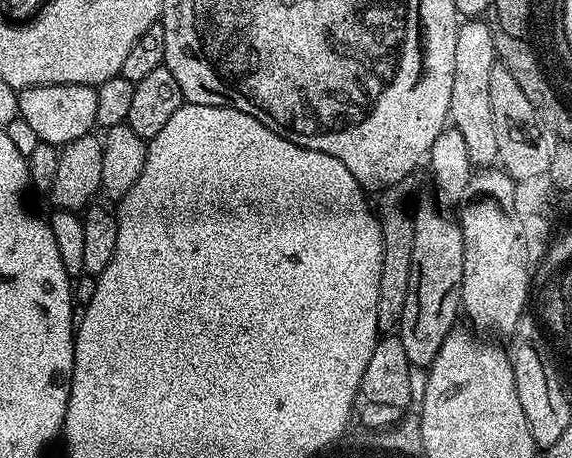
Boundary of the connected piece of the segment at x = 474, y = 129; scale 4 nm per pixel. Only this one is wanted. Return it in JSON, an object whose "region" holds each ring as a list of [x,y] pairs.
{"region":[[[465,20],[457,27],[455,36],[455,77],[451,80],[451,108],[449,109],[449,122],[452,129],[463,135],[467,144],[467,156],[471,156],[474,167],[489,168],[497,162],[497,149],[499,144],[495,140],[495,124],[491,117],[490,81],[491,68],[498,61],[495,30],[492,30],[485,20]]]}

